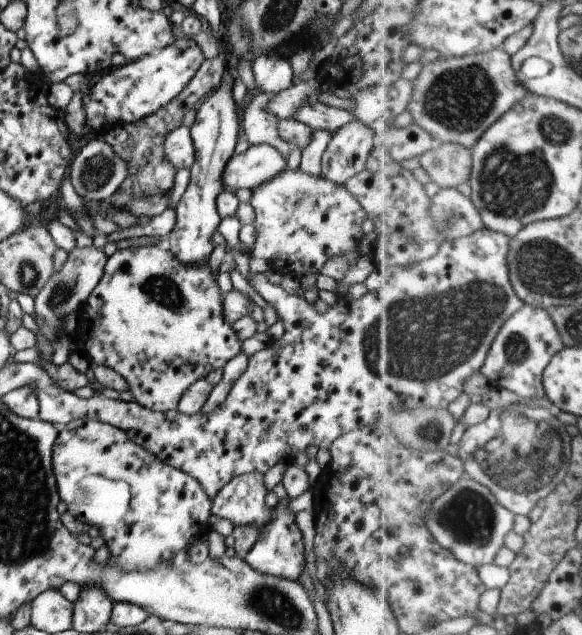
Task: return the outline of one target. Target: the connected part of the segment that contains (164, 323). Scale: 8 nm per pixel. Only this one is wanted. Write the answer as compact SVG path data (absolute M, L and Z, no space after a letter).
M142 246L142 248L126 248L126 250L116 250L112 256L108 257L102 279L91 291L90 297L81 309L84 311L82 318L82 328L75 334L75 339L79 351L87 355L92 367L99 365L111 368L122 376L128 384L129 390L134 396L135 402L143 408L166 413L177 409L183 393L199 379L216 370L223 368L232 358L241 354L241 341L237 338L235 331L223 318L222 302L224 294L221 292L216 277L212 275L211 269L204 265L184 265L181 264L165 246Z

